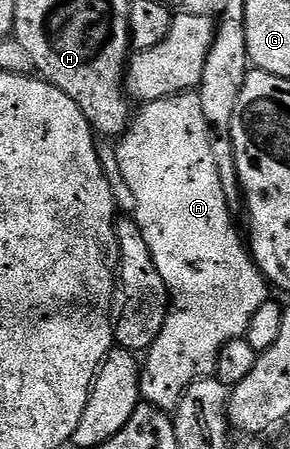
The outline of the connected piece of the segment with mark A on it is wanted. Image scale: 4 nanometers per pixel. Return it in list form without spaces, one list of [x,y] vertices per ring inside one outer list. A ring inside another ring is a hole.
[[[197,94],[173,95],[147,103],[141,110],[139,115],[137,112],[131,118],[130,126],[117,140],[116,148],[121,172],[136,197],[132,218],[148,244],[148,253],[152,253],[156,269],[160,269],[160,277],[164,277],[170,308],[166,312],[164,329],[160,329],[160,337],[156,337],[150,350],[145,352],[140,389],[145,402],[173,413],[188,385],[213,376],[220,349],[224,349],[228,341],[245,336],[248,321],[252,321],[256,309],[271,298],[272,287],[266,282],[262,270],[254,264],[243,236],[242,239],[238,236],[235,216],[220,186],[212,145],[208,145],[208,125]]]

